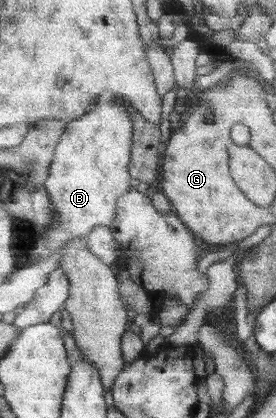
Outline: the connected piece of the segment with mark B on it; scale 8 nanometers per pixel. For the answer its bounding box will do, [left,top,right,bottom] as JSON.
[33,93,135,262]

